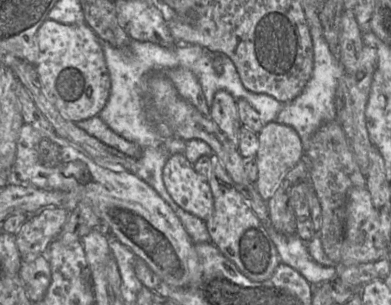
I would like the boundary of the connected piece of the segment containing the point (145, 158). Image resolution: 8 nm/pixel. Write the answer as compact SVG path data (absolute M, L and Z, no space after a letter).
M130 40L123 48L111 46L108 42L100 41L104 59L110 77L110 93L106 105L99 113L102 121L117 135L129 142L136 143L142 148L137 158L136 169L133 174L150 185L159 196L170 206L192 239L193 243L210 242L211 238L205 221L183 210L177 205L166 190L163 182L163 167L169 156L163 147L163 139L153 128L151 117L148 115L143 102L143 82L149 74L160 70L169 70L177 67L185 68L193 72L197 77L208 106L212 103L217 91L226 91L235 99L243 99L248 102L260 115L266 124L275 122L275 119L283 107L283 103L275 98L248 91L242 84L237 69L230 58L225 55L209 52L197 45L173 45L162 47L150 42Z

